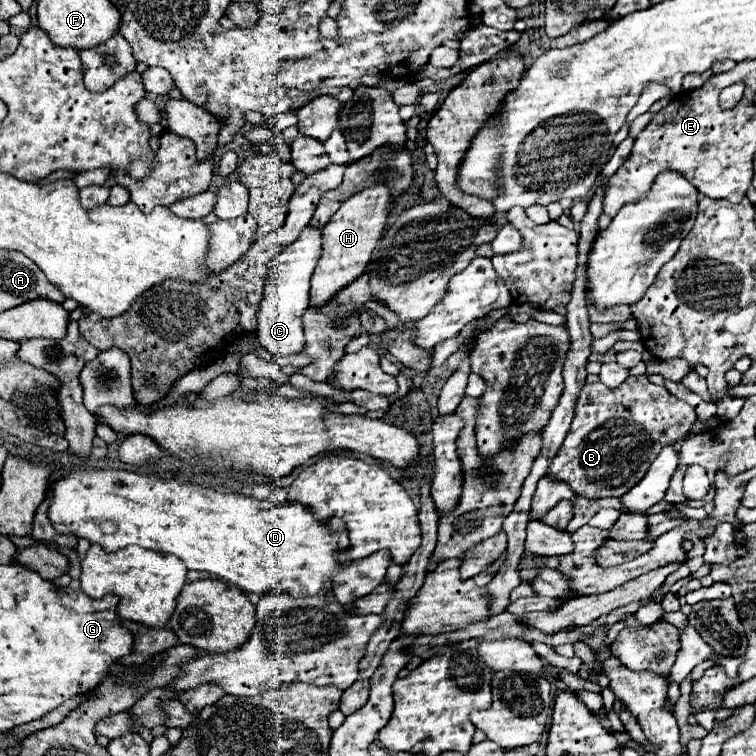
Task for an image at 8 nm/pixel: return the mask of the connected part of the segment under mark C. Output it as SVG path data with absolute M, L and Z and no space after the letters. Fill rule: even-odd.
M305 227L295 243L291 243L289 247L285 247L285 251L281 251L281 255L277 255L277 265L271 267L261 309L257 315L257 339L271 355L299 353L305 345L301 315L309 305L309 279L313 275L317 259L321 257L321 239L323 231L317 231L315 227Z

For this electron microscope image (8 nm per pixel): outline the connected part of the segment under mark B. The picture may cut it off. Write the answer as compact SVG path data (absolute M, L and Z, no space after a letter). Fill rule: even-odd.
M647 375L627 377L625 383L621 383L621 387L617 389L609 389L597 381L581 389L581 395L575 405L575 417L571 421L571 429L559 453L551 461L547 473L565 481L577 495L585 495L589 499L621 497L635 483L643 479L645 471L659 455L659 451L679 441L691 427L693 427L693 407L683 401L677 401L677 397L671 395L665 387L653 385L647 379Z

